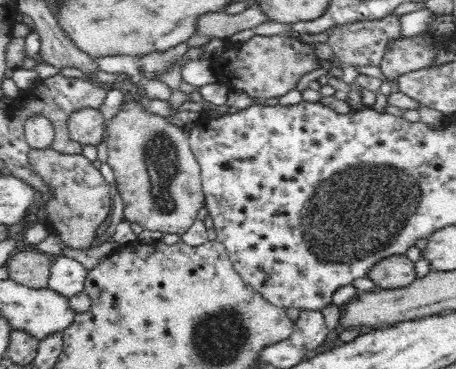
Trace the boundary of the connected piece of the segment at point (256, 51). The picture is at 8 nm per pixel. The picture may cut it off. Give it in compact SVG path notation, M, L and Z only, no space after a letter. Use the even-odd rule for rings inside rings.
M255 34L246 42L227 41L218 58L212 59L214 81L229 89L240 89L256 99L270 99L286 95L295 89L300 77L314 67L319 68L319 58L309 43L282 36Z

